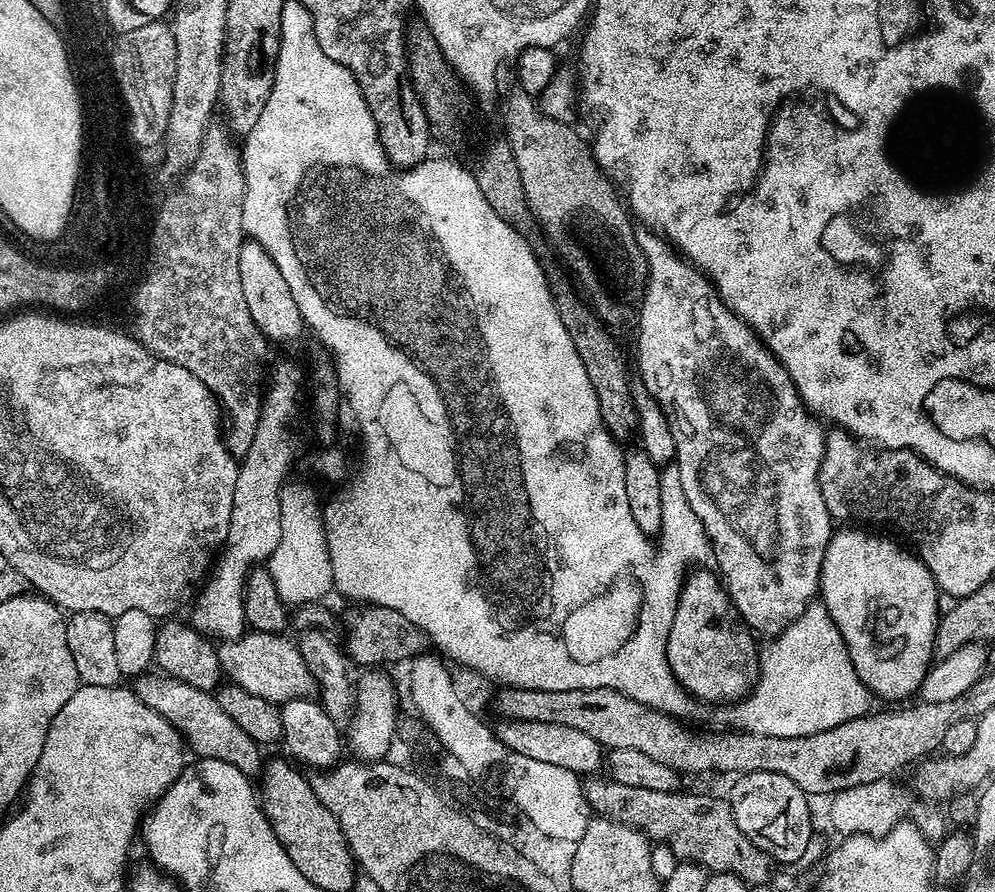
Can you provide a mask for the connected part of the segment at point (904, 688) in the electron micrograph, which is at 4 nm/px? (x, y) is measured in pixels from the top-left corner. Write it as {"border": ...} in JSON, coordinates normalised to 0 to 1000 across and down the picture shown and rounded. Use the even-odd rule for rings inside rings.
{"border":[[[856,590],[849,592],[852,592],[849,596],[837,595],[826,620],[822,665],[826,680],[848,712],[854,742],[877,781],[885,780],[888,785],[909,785],[917,779],[920,781],[939,740],[941,704],[945,701],[947,689],[946,669],[939,648],[924,623],[912,613],[904,614],[898,607],[888,601],[879,601],[876,596],[859,596]]]}

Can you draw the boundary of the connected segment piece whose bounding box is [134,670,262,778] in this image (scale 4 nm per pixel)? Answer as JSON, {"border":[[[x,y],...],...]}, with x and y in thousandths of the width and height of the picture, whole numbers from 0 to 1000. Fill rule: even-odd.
{"border":[[[146,751],[136,759],[135,775],[140,785],[151,796],[155,796],[163,805],[167,805],[181,822],[186,835],[197,842],[198,849],[206,852],[222,852],[231,854],[243,868],[250,872],[262,869],[263,851],[261,852],[262,835],[258,834],[223,791],[219,791],[213,776],[204,776],[179,760],[168,757],[161,751]]]}

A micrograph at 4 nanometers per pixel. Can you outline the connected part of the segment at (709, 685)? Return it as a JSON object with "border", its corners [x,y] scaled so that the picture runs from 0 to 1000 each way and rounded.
{"border":[[[704,635],[696,636],[687,647],[671,712],[673,751],[692,780],[701,786],[743,787],[760,765],[762,726],[756,723],[757,710],[742,694],[725,649],[708,639]]]}

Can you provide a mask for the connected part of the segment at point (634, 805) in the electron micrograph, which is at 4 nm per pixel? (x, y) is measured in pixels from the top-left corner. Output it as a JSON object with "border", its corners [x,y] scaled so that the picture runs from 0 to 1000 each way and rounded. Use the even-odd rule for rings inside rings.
{"border":[[[591,872],[586,876],[588,897],[599,915],[610,915],[613,919],[642,928],[652,943],[662,944],[675,953],[680,965],[702,969],[713,979],[742,975],[740,971],[734,971],[734,964],[740,964],[740,942],[736,944],[728,939],[728,928],[724,928],[726,922],[710,922],[708,910],[704,910],[704,906],[695,906],[692,893],[685,892],[684,887],[645,886],[642,881],[625,881],[625,877],[614,872],[599,873],[603,872]]]}

